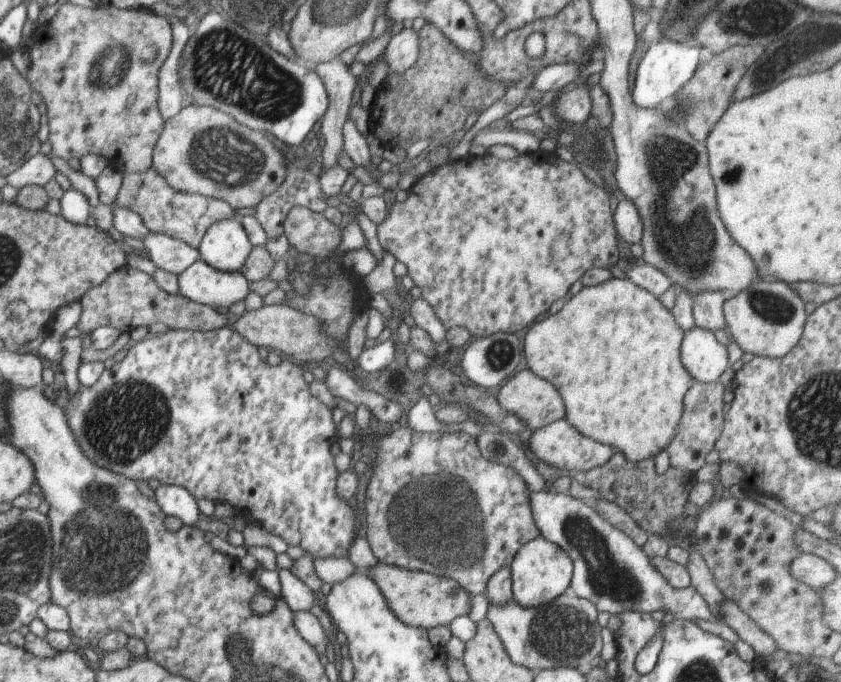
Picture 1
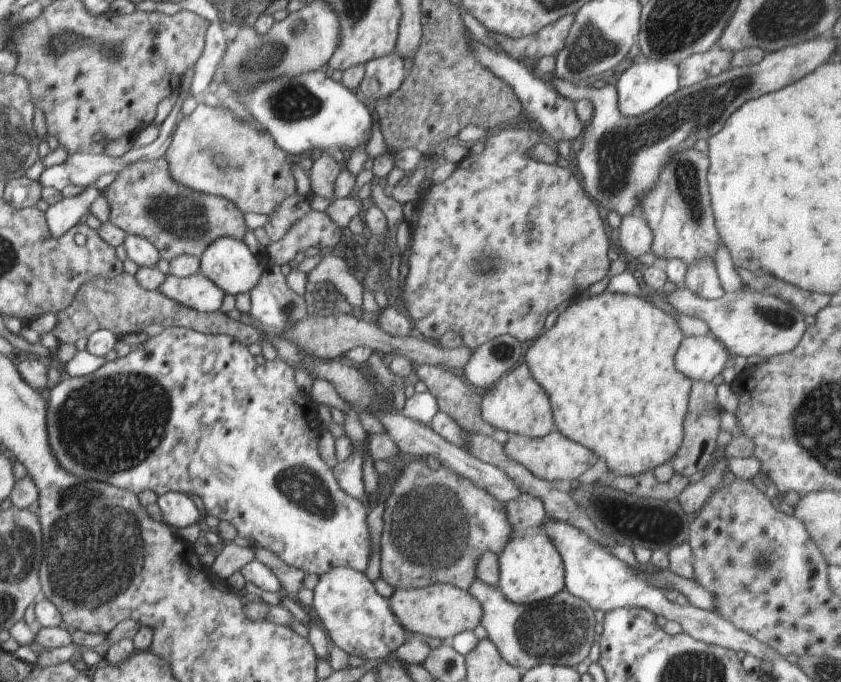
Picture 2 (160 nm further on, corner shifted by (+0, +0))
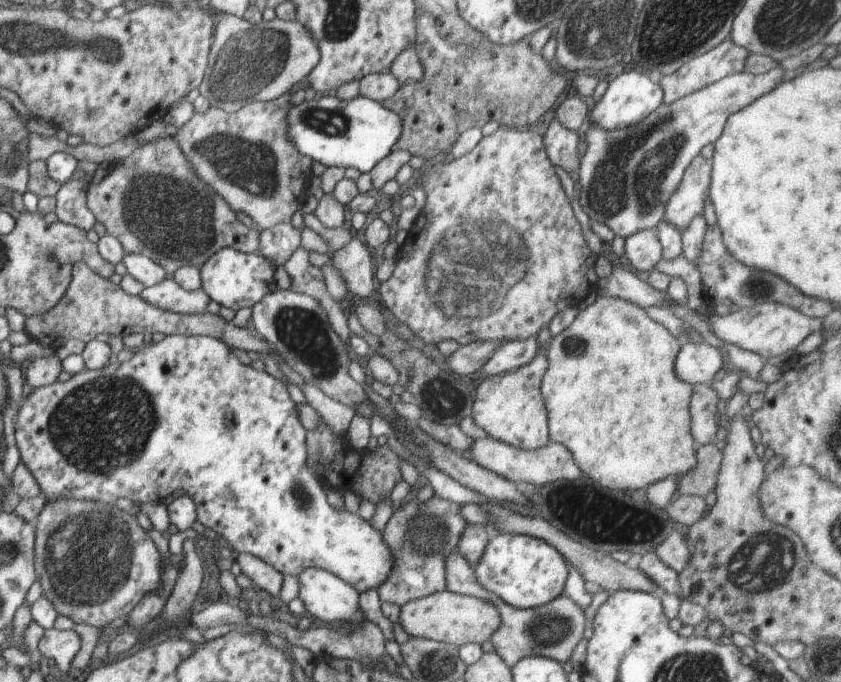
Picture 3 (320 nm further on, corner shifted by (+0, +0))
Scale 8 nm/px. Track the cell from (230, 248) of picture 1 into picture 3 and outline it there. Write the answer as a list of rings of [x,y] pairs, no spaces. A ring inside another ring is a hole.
[[[226,247],[215,252],[199,269],[202,289],[210,300],[230,310],[252,308],[270,291],[274,290],[275,268],[262,255],[256,253],[241,253],[232,247]]]

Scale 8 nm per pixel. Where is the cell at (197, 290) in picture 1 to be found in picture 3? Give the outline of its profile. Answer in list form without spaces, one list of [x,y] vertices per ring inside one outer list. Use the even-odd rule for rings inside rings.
[[[166,278],[156,286],[142,289],[140,296],[155,307],[183,315],[202,314],[210,300],[203,289],[187,291],[174,279]]]

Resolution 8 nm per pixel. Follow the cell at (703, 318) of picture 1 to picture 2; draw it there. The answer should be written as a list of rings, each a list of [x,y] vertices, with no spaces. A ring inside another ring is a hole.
[[[710,257],[695,260],[685,272],[685,286],[703,299],[716,299],[722,296],[716,267]]]

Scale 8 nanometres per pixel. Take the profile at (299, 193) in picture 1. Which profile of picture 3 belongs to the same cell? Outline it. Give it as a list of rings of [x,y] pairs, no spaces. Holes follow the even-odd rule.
[[[291,222],[278,223],[274,227],[261,231],[260,248],[262,255],[274,268],[285,265],[294,251],[300,246],[302,230],[292,228]]]

